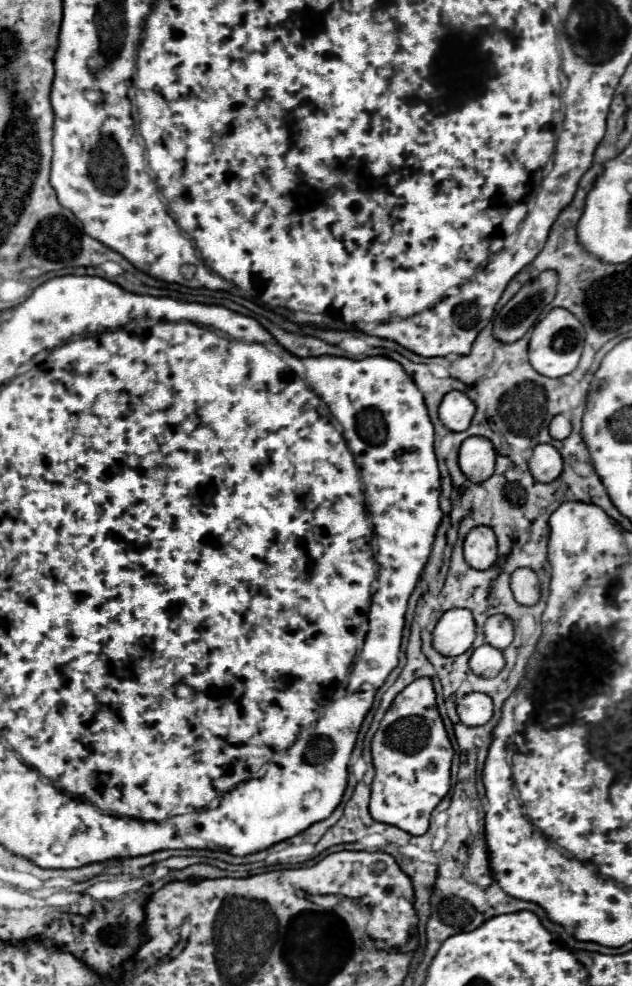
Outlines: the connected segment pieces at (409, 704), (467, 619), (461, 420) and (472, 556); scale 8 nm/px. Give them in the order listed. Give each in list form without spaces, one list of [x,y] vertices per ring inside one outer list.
[[[420,677],[420,681],[412,681],[400,697],[390,705],[388,713],[380,721],[380,727],[372,739],[372,763],[376,769],[374,781],[372,781],[372,797],[370,797],[370,815],[386,825],[400,827],[406,833],[412,835],[424,835],[430,825],[430,813],[432,809],[446,797],[450,791],[450,765],[454,757],[452,743],[448,739],[448,733],[444,729],[444,723],[440,717],[436,717],[436,711],[430,711],[436,707],[436,693],[434,683],[428,681],[428,677]]]
[[[450,609],[442,615],[434,629],[434,641],[438,653],[452,657],[466,653],[476,639],[476,621],[468,609]]]
[[[450,391],[440,403],[440,421],[450,431],[466,431],[476,413],[476,403],[462,391]]]
[[[474,527],[464,541],[464,559],[474,569],[490,569],[498,557],[496,535],[490,527]]]

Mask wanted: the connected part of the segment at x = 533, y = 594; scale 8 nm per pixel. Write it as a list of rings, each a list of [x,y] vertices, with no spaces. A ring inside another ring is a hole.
[[[516,569],[512,573],[512,593],[520,605],[536,605],[540,599],[540,581],[532,569]]]

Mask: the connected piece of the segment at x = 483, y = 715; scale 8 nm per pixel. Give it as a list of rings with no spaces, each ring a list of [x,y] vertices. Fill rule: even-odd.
[[[468,693],[466,697],[462,697],[456,703],[460,721],[468,727],[476,727],[476,725],[484,725],[492,719],[494,713],[494,703],[492,697],[486,693]]]

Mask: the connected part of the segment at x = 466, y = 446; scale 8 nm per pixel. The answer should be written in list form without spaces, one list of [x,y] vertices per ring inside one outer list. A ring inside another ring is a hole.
[[[468,437],[460,447],[460,469],[464,475],[474,481],[482,483],[494,473],[496,451],[486,437]]]

